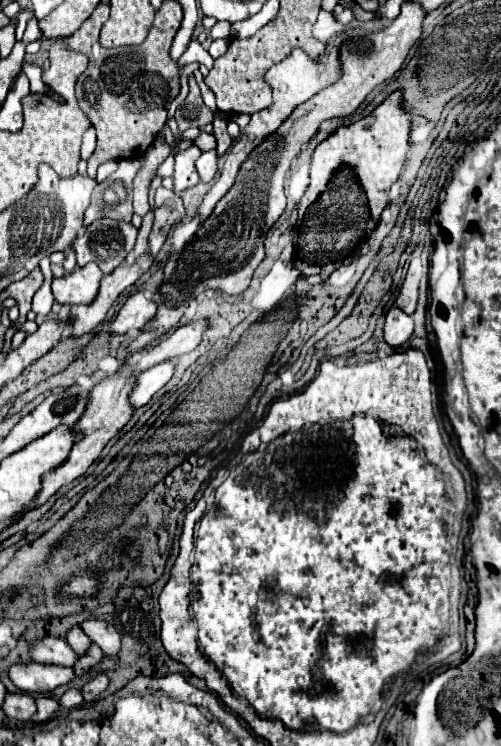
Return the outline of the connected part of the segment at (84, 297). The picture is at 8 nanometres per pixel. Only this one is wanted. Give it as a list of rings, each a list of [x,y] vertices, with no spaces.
[[[86,264],[84,268],[76,266],[74,272],[70,274],[64,274],[62,278],[52,278],[52,294],[54,294],[54,300],[58,304],[90,304],[94,298],[96,298],[96,292],[98,292],[98,286],[100,286],[100,280],[102,280],[102,272],[96,264]]]

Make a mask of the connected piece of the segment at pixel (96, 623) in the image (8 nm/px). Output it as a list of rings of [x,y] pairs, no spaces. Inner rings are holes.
[[[84,620],[80,622],[80,628],[88,634],[88,638],[98,644],[104,652],[104,656],[114,656],[120,650],[120,634],[114,630],[112,624],[104,622],[104,620]]]

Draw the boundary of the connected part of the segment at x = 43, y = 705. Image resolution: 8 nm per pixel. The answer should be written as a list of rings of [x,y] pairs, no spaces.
[[[36,698],[36,712],[32,716],[34,722],[46,722],[56,710],[58,710],[58,702],[52,698]]]

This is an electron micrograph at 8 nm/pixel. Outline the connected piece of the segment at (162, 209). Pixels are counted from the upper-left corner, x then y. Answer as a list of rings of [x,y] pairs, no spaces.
[[[160,186],[154,194],[154,212],[156,212],[156,218],[154,218],[154,226],[152,226],[152,234],[150,234],[150,246],[148,246],[152,256],[156,256],[160,252],[172,226],[176,222],[182,222],[182,218],[186,214],[182,200],[172,190],[166,190],[164,186]]]

